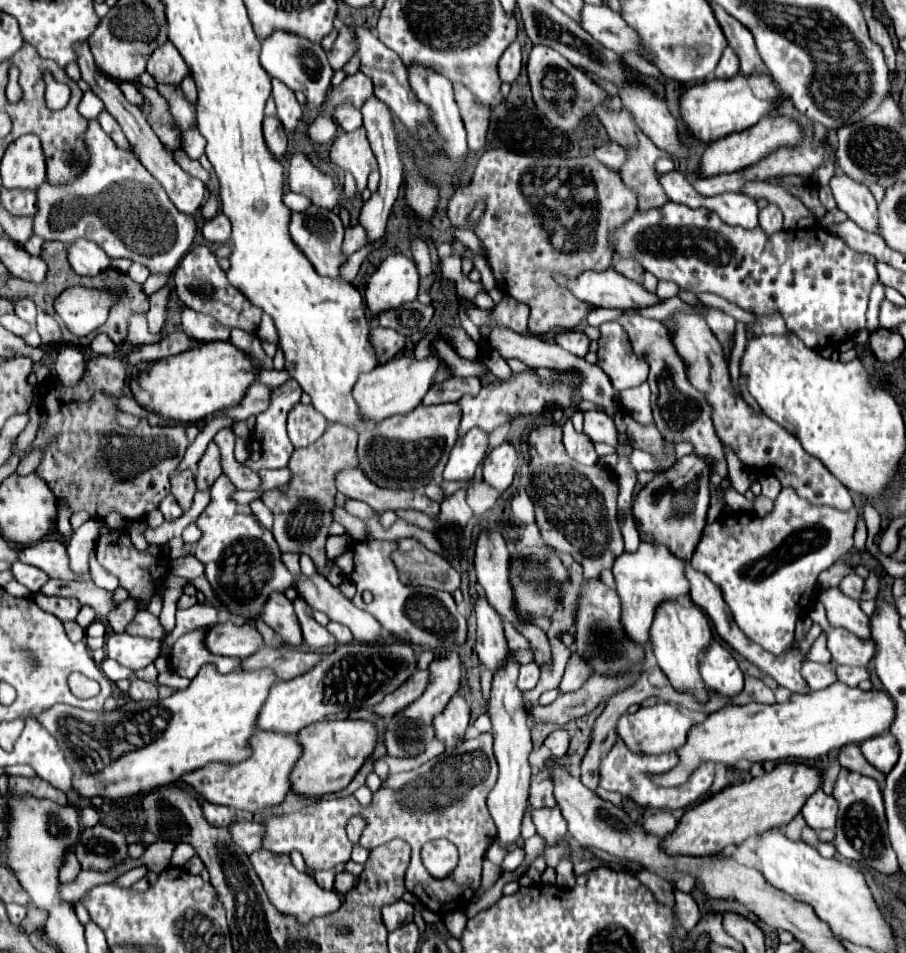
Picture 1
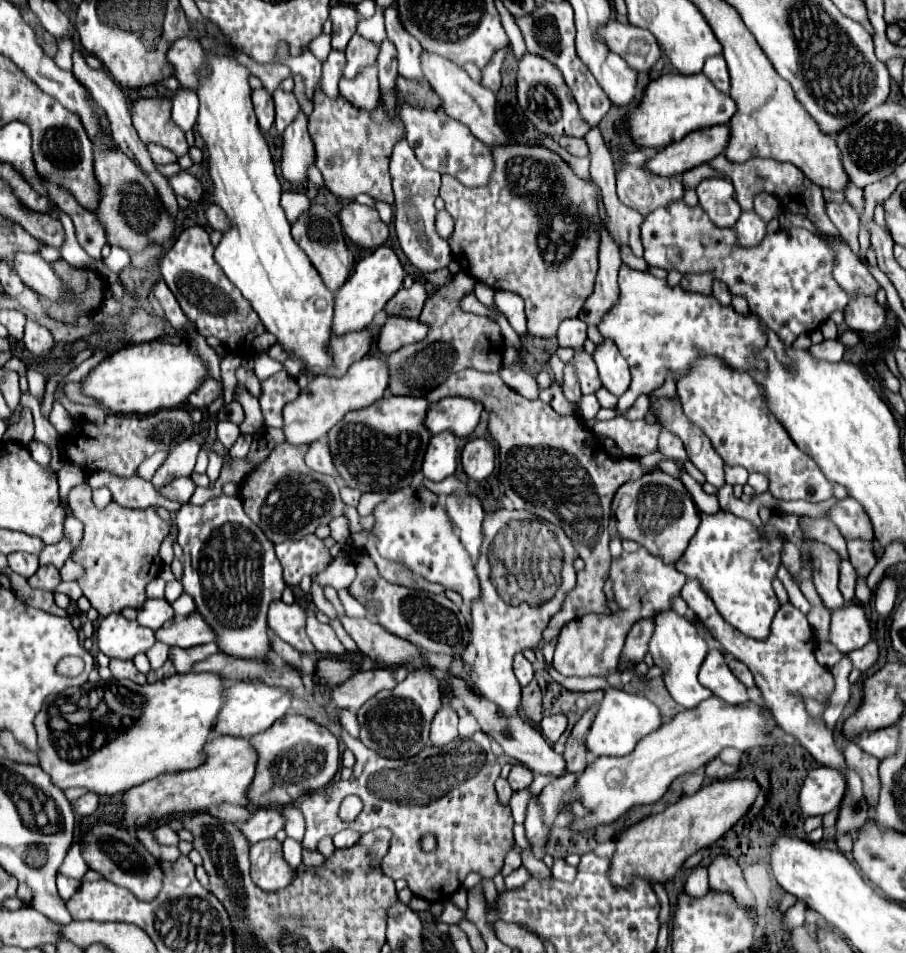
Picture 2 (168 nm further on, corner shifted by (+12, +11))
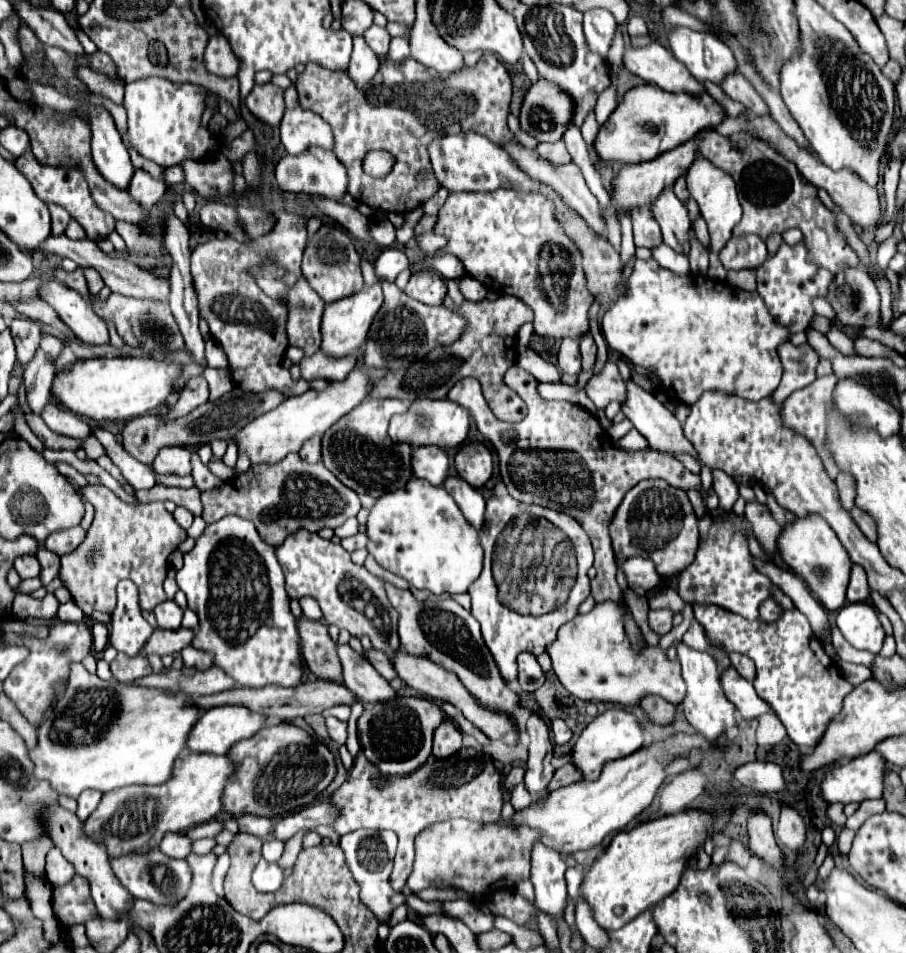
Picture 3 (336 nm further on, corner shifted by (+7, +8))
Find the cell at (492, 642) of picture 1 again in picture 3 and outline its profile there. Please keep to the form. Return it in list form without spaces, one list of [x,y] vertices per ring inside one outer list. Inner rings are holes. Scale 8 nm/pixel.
[[[411,478],[403,488],[387,492],[369,510],[367,550],[377,564],[419,590],[433,594],[461,594],[483,568],[483,548],[477,530],[465,520],[443,486]]]

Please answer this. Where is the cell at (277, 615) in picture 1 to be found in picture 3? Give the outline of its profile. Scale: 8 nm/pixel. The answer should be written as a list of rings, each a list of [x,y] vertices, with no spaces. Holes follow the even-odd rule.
[[[307,618],[297,620],[297,624],[301,636],[301,654],[307,668],[321,680],[343,684],[337,644],[331,640],[327,626]]]

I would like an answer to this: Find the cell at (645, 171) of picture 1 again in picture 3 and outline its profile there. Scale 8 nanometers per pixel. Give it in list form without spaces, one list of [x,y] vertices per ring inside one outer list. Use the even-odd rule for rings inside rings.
[[[665,188],[661,196],[651,204],[653,214],[661,226],[663,242],[671,246],[675,252],[689,254],[689,230],[691,222],[687,216],[687,208],[683,202],[673,194],[671,188]]]

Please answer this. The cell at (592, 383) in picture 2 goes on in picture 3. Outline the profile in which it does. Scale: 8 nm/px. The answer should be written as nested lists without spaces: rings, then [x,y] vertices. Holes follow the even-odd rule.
[[[607,360],[601,374],[591,376],[587,380],[585,392],[587,392],[587,396],[593,400],[593,404],[597,408],[605,408],[609,402],[623,404],[623,400],[627,400],[625,382],[623,382],[623,378],[619,374],[617,364],[611,362],[611,360]]]

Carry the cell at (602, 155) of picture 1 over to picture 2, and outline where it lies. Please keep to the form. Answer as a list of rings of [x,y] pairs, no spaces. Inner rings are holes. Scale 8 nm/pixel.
[[[560,137],[558,139],[560,147],[564,147],[570,155],[574,157],[588,157],[590,149],[588,149],[588,143],[586,139],[576,139],[576,137]]]

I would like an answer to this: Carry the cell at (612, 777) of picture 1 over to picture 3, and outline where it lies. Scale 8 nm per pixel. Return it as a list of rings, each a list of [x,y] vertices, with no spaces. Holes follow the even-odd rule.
[[[751,762],[751,764],[745,764],[745,766],[737,768],[735,778],[747,788],[753,788],[753,790],[759,790],[759,792],[767,792],[767,794],[785,790],[785,780],[783,780],[781,766],[773,764],[773,762]]]

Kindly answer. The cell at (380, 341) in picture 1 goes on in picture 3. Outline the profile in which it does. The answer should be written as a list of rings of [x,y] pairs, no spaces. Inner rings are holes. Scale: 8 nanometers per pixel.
[[[315,352],[313,356],[305,356],[299,362],[299,368],[301,368],[301,378],[307,382],[315,378],[339,382],[339,380],[345,380],[345,376],[355,368],[355,364],[357,364],[355,356],[331,358],[331,356],[325,356],[323,352]]]

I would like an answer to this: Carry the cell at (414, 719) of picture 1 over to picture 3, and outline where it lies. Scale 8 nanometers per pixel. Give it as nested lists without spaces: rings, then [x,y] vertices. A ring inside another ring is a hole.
[[[399,696],[385,704],[367,704],[357,728],[359,728],[359,744],[369,762],[373,762],[383,774],[409,776],[417,768],[421,768],[431,756],[433,730],[445,720],[443,710],[429,702],[417,698]]]

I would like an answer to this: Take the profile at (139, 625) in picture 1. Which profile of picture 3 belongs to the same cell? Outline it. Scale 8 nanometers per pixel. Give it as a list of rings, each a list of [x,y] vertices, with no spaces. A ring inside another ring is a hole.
[[[167,600],[163,604],[159,604],[155,610],[157,616],[157,624],[159,628],[179,628],[181,626],[181,618],[183,618],[183,608],[179,608],[173,600]]]

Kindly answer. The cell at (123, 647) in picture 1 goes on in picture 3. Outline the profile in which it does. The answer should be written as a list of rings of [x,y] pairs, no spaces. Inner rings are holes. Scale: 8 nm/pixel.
[[[121,580],[117,586],[117,608],[111,614],[111,634],[109,642],[119,652],[135,656],[143,650],[153,628],[141,616],[139,592],[131,580]]]

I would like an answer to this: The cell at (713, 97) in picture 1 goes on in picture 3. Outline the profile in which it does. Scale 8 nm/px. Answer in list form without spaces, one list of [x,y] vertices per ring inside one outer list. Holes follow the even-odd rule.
[[[653,84],[631,88],[623,102],[613,110],[609,120],[599,128],[593,142],[595,154],[603,162],[639,164],[657,158],[661,152],[677,148],[697,136],[705,128],[717,126],[725,118],[725,110],[709,96],[669,94]]]

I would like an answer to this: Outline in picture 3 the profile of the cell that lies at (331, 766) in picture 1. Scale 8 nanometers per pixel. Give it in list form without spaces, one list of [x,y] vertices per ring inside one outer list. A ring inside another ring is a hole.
[[[287,722],[261,728],[249,740],[233,744],[227,756],[237,766],[227,778],[221,796],[223,810],[231,816],[253,814],[273,818],[299,806],[309,806],[335,778],[335,758],[327,744]]]

